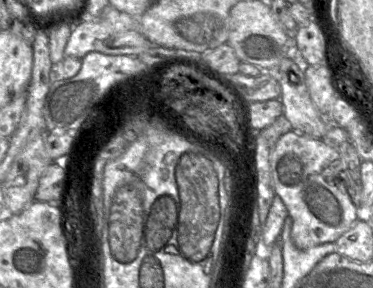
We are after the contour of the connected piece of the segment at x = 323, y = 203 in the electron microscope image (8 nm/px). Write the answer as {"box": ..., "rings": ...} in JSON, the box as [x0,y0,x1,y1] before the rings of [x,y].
{"box":[269,130,357,249],"rings":[[[290,130],[271,148],[269,163],[275,195],[281,198],[292,219],[291,239],[298,249],[335,242],[357,221],[357,207],[339,178],[345,163],[321,138]]]}

